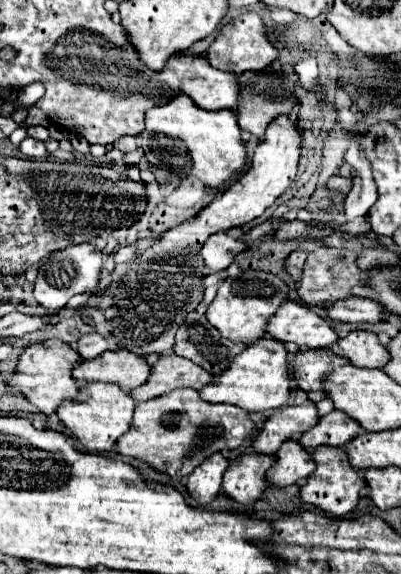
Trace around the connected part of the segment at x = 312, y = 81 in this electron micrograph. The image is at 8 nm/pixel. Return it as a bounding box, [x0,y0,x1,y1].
[296,57,320,91]

